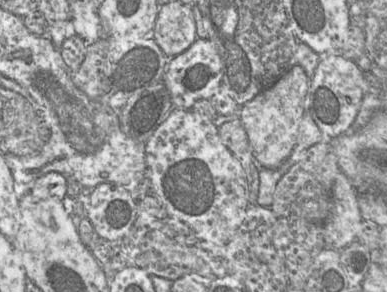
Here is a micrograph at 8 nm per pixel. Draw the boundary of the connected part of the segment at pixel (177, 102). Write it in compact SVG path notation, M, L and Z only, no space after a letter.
M197 38L187 50L170 58L163 81L173 108L191 110L196 101L209 100L222 83L222 63L214 43Z

